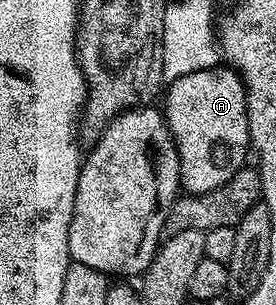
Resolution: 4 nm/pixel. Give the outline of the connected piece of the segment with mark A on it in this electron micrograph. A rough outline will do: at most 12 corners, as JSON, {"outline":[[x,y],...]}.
{"outline":[[235,69],[182,75],[162,112],[188,193],[222,187],[250,157]]}

